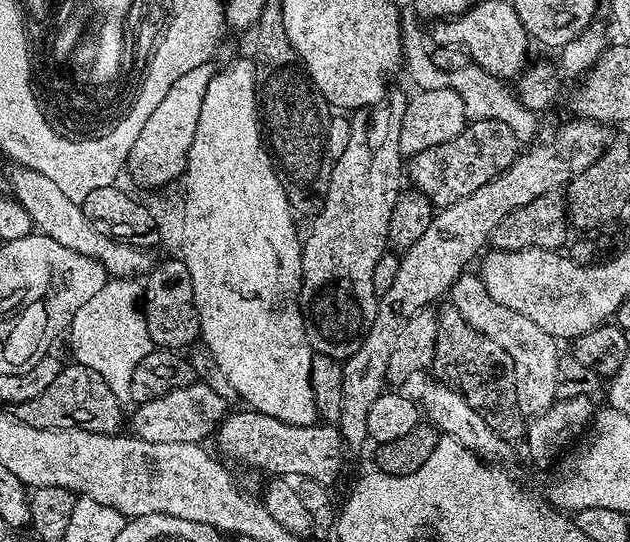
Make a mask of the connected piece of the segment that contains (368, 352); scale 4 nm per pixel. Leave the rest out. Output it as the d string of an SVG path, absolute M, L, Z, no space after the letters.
M573 117L570 123L563 124L546 143L537 141L526 146L518 154L517 160L506 171L487 181L487 185L440 208L434 214L423 237L419 237L419 241L415 241L415 245L408 247L401 255L399 274L391 284L391 289L379 296L375 321L371 321L371 329L363 345L359 345L359 349L341 363L343 409L339 430L346 444L353 445L369 439L367 409L371 409L375 397L386 390L387 361L391 361L391 353L399 341L399 333L403 333L405 320L410 315L426 310L433 302L436 304L442 298L440 295L444 291L446 294L453 282L466 274L468 267L465 266L482 254L483 248L490 242L493 230L497 228L499 221L503 221L503 217L507 217L507 213L517 207L531 205L535 197L543 197L543 193L564 188L577 175L583 174L604 152L607 144L605 131L606 128L593 119Z

